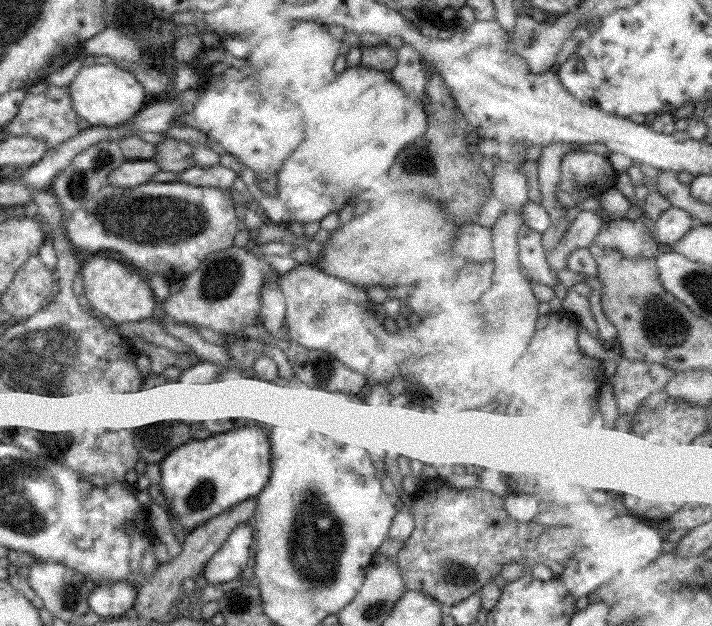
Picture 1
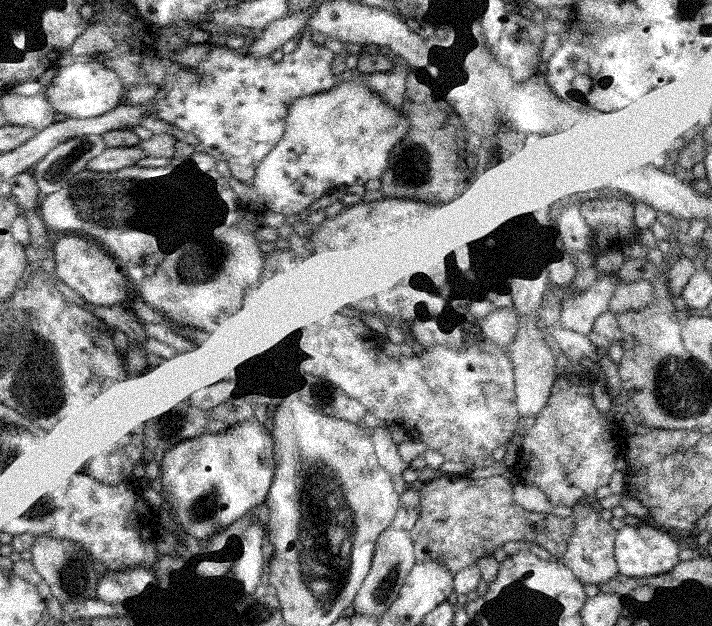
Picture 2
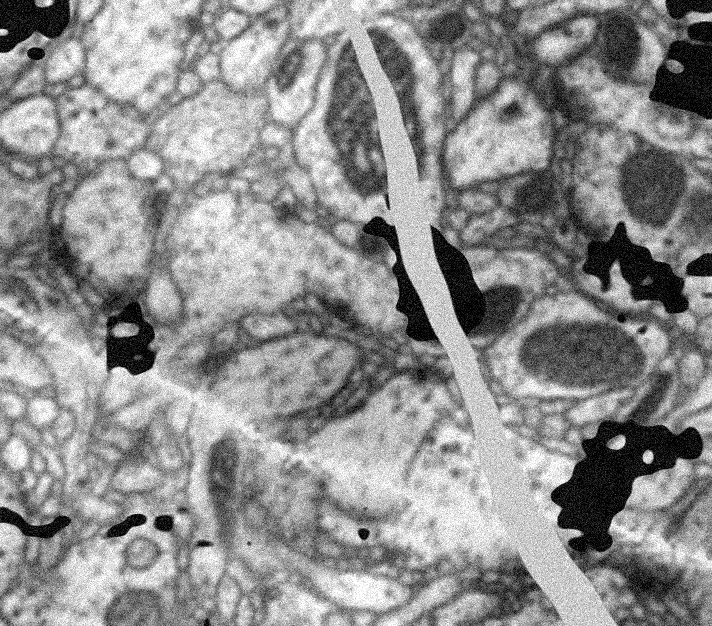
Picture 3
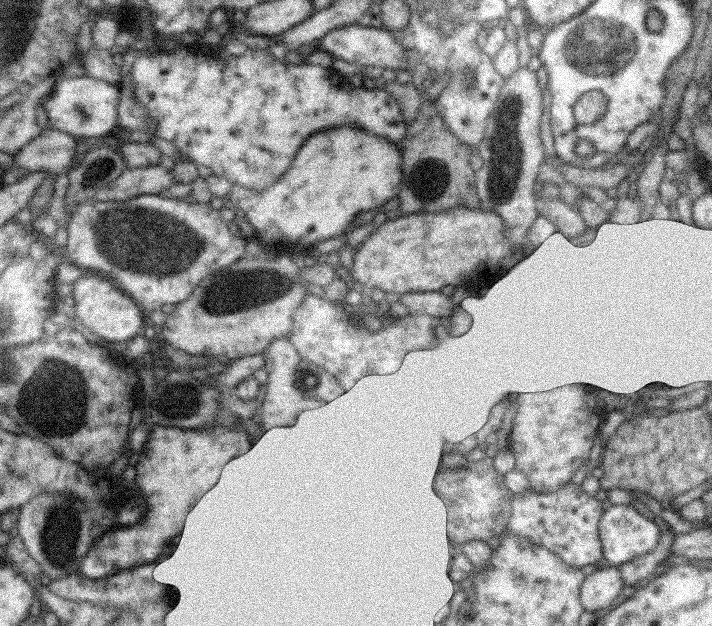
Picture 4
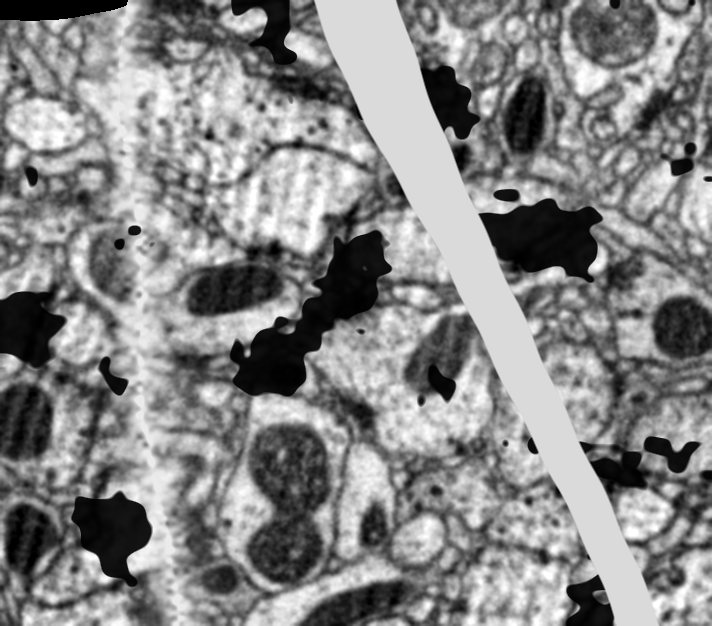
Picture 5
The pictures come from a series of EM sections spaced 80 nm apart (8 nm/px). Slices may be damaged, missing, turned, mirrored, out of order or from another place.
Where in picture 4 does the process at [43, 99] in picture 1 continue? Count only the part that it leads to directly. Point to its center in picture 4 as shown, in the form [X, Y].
[17, 128]

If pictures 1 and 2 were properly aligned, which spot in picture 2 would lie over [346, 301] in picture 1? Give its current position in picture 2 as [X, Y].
[350, 333]

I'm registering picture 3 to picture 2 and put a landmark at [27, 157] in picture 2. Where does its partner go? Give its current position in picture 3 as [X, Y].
[695, 396]

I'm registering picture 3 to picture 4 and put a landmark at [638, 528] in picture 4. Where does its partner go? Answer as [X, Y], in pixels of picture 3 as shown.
[21, 132]

